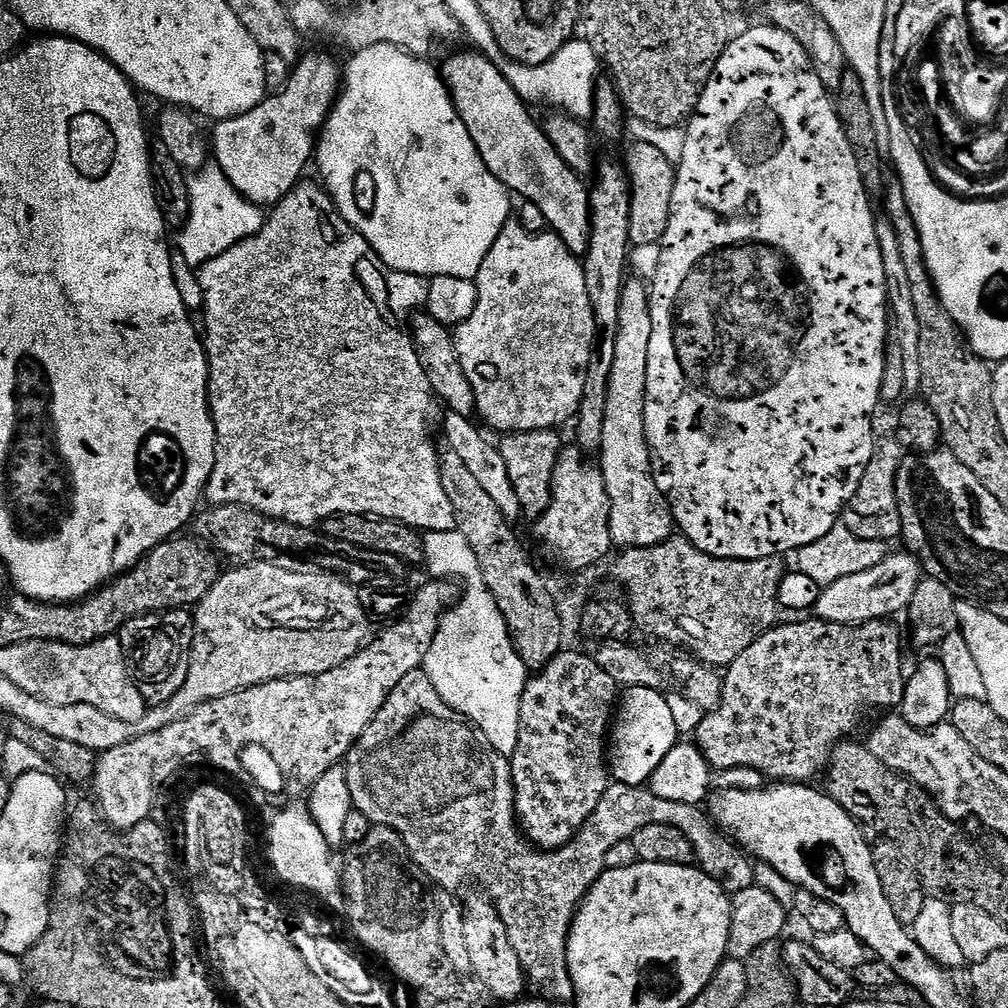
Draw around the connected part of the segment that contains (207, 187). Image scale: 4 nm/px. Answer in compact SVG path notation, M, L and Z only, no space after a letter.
M201 170L189 179L188 201L190 202L190 218L185 222L179 233L178 250L186 262L194 269L200 269L203 264L226 254L238 242L256 236L262 230L266 219L261 205L250 203L245 196L219 170Z

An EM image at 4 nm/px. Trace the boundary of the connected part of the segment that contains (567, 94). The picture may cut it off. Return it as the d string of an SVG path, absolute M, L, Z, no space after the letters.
M573 38L554 54L554 58L537 68L525 68L523 64L513 63L507 73L508 81L515 86L517 92L527 93L527 88L536 88L536 92L548 104L553 104L553 109L563 110L567 115L581 121L588 122L593 119L594 98L596 85L602 72L602 65L594 50L583 38Z

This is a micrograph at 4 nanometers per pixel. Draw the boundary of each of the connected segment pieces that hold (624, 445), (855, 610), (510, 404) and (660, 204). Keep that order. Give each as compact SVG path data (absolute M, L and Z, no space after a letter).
M625 279L622 306L618 306L618 338L614 338L614 367L610 369L610 391L606 394L606 419L602 426L602 446L598 466L604 475L610 498L610 526L613 545L617 549L658 546L674 535L672 507L658 490L652 451L646 438L646 358L650 358L650 288L640 280Z
M899 551L887 555L878 566L847 575L832 585L824 586L814 609L815 619L835 624L865 624L871 620L895 617L895 612L903 613L910 598L914 598L914 590L918 590L922 569L919 560L911 552Z
M509 222L498 234L494 246L490 246L490 254L486 254L486 262L476 275L476 289L478 290L478 306L474 306L474 314L466 318L456 329L456 349L458 358L462 362L462 370L466 370L466 378L470 386L474 386L474 398L476 399L476 412L479 419L497 428L497 433L533 432L534 430L559 429L559 424L564 424L575 417L576 411L582 402L582 390L586 386L586 370L590 366L590 350L594 346L594 310L590 306L590 294L586 294L586 274L583 263L571 252L565 244L556 236L555 232L545 230L540 233L528 233L519 222Z
M636 140L628 148L628 179L632 182L632 205L630 206L630 245L636 248L655 249L670 226L670 202L674 198L676 164L646 142Z

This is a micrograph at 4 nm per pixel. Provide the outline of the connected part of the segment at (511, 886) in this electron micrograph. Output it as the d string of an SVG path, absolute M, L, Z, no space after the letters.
M423 670L406 674L406 678L390 690L374 722L349 750L343 770L348 778L353 809L366 814L373 825L393 828L406 842L408 853L416 865L437 889L444 888L440 890L456 894L467 880L477 880L485 888L481 889L506 922L525 977L536 983L540 991L537 993L543 999L557 1005L576 999L575 984L568 968L568 935L576 912L594 882L598 882L605 872L606 854L618 846L618 842L631 840L638 830L642 830L642 826L665 824L682 830L694 846L700 871L722 884L725 892L731 894L746 890L756 883L755 867L748 853L716 827L701 805L669 802L667 798L658 798L658 794L654 794L648 786L636 788L613 783L606 790L602 802L598 802L596 813L582 826L579 836L561 848L541 850L533 846L518 823L516 787L512 781L509 757L498 754L498 750L490 746L490 738L482 734L474 721L467 720L442 702L442 694L434 690L434 682L430 682Z

